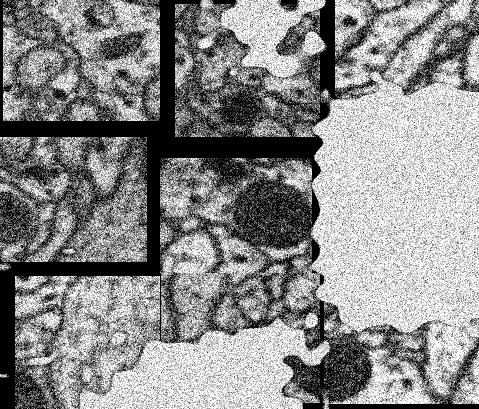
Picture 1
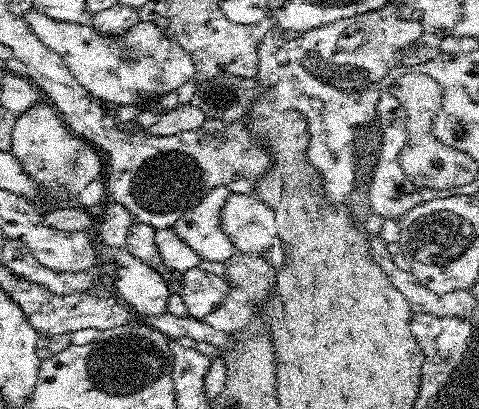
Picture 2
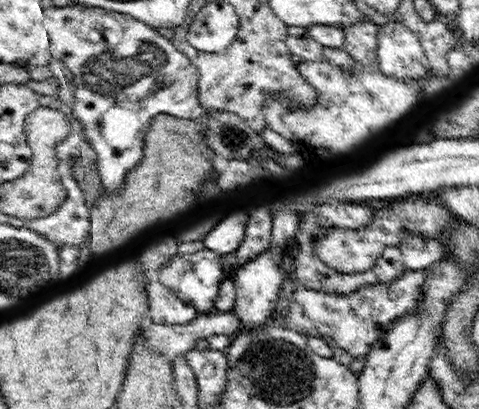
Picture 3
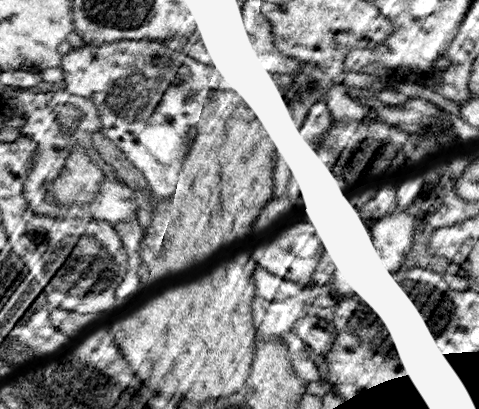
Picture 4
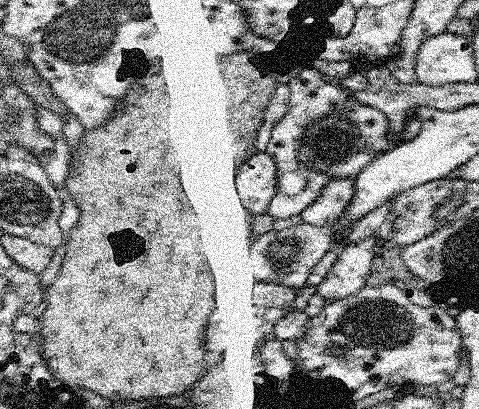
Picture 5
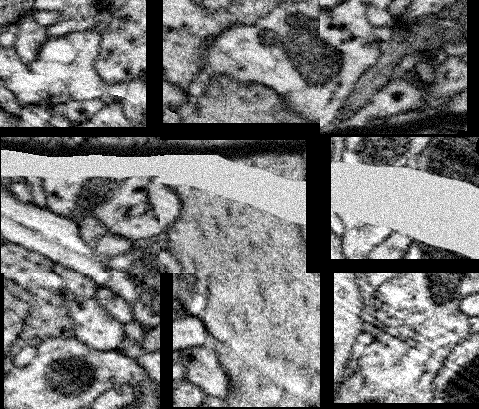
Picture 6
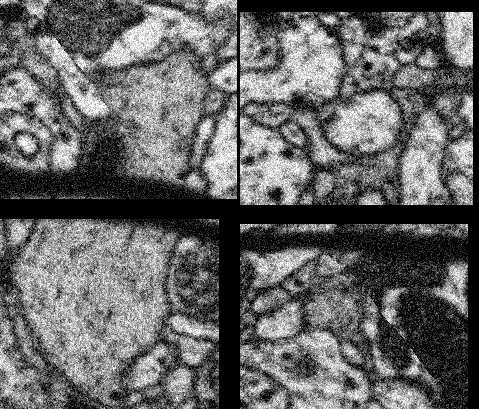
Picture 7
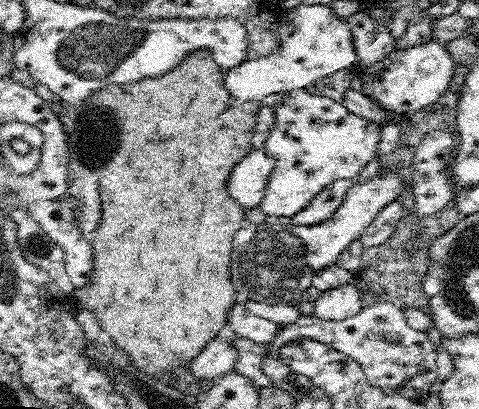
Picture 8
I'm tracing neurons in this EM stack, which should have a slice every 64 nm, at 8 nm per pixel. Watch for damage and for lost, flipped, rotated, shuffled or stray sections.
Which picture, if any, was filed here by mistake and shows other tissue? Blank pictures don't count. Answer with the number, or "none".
none

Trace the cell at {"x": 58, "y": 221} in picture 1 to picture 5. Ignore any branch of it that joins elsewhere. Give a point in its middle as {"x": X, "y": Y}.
{"x": 37, "y": 257}

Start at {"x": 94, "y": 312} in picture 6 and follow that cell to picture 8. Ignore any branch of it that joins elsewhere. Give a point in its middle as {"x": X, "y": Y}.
{"x": 340, "y": 303}

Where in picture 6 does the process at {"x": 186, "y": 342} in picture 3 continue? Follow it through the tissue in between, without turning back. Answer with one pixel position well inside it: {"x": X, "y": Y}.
{"x": 202, "y": 368}

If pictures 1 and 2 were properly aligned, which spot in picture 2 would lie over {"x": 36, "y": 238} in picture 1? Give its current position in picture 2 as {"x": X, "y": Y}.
{"x": 405, "y": 258}

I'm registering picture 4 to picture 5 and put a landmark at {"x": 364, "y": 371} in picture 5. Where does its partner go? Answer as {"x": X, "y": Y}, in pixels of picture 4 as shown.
{"x": 379, "y": 376}

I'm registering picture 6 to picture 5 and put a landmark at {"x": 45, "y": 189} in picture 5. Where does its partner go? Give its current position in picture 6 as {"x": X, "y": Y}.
{"x": 350, "y": 144}

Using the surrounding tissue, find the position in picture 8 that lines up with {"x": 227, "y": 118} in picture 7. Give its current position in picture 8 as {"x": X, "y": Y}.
{"x": 281, "y": 104}

